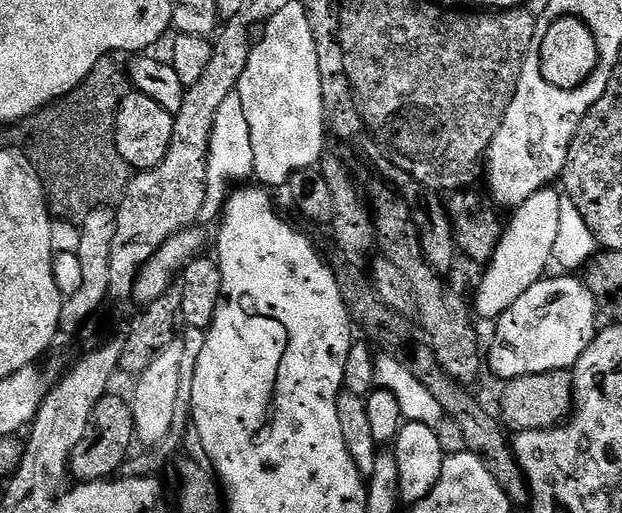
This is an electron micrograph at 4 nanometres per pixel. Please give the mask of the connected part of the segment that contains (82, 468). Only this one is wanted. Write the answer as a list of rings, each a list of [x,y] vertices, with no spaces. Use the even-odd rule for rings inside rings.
[[[115,392],[105,394],[102,400],[98,400],[98,408],[94,408],[90,416],[86,436],[82,436],[74,448],[70,463],[71,477],[76,477],[75,481],[80,484],[111,479],[133,453],[132,444],[136,441],[131,401],[127,397],[119,398]]]

